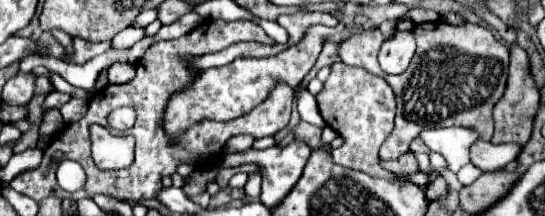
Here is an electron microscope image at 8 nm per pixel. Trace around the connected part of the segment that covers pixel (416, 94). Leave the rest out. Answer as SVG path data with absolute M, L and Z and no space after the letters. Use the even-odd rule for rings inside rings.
M444 21L420 23L414 27L414 37L418 43L414 59L400 75L388 75L378 65L376 55L385 41L378 29L360 37L348 37L340 43L338 53L342 61L364 67L366 71L386 79L396 95L396 125L386 143L380 147L380 159L398 159L398 155L408 151L410 141L418 137L420 131L432 127L468 127L476 131L480 139L490 141L494 133L492 109L500 101L508 79L508 47L496 41L490 29L474 23L456 27ZM444 113L450 115L444 119Z

